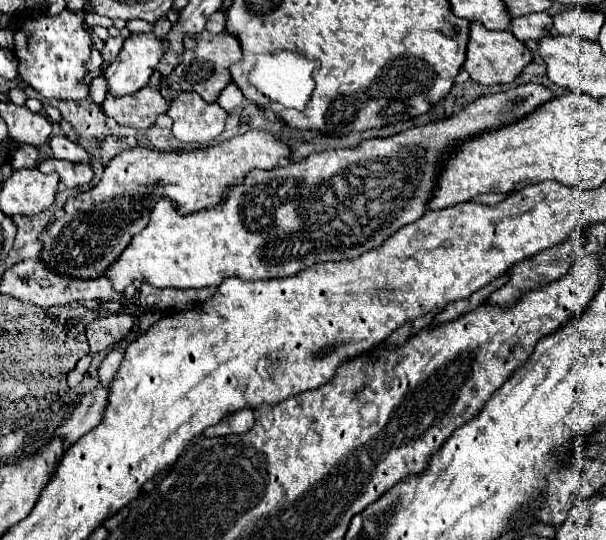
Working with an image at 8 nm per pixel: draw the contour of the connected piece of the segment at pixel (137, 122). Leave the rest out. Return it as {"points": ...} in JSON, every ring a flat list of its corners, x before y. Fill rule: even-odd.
{"points":[[160,72,152,74,148,86,130,96,106,94,102,102,104,114,114,118,122,126,146,130,156,122,156,116,168,110,168,102,160,94]]}

